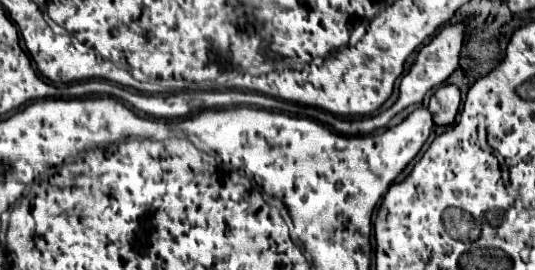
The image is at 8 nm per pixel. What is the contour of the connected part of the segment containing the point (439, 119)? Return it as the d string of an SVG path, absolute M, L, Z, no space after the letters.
M442 85L430 97L430 111L434 125L450 125L460 107L460 87L458 85Z

